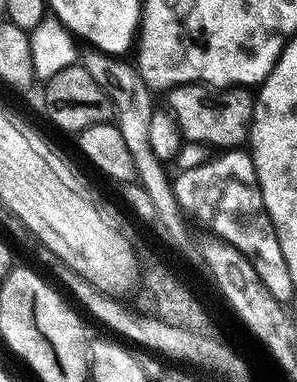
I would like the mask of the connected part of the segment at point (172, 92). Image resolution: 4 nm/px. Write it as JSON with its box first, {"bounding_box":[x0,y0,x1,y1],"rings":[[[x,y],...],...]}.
{"bounding_box":[168,83,256,150],"rings":[[[200,83],[178,84],[169,89],[168,96],[168,111],[187,141],[206,144],[216,150],[234,150],[247,143],[256,99],[249,87],[231,86],[215,90]]]}

